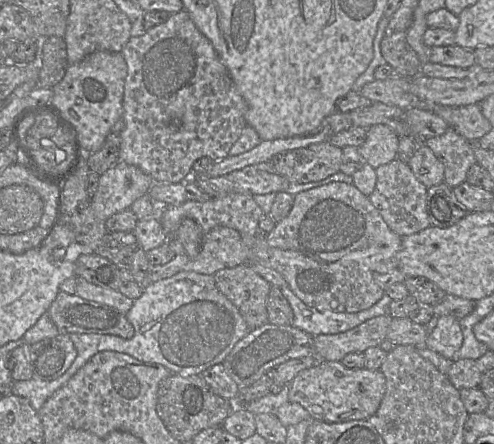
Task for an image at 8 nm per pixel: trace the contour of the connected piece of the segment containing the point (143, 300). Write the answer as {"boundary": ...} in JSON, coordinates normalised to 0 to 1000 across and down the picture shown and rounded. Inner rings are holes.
{"boundary":[[[366,610],[300,642],[287,664],[271,678],[255,714],[271,739],[267,761],[251,764],[221,752],[144,750],[140,759],[156,788],[156,804],[142,829],[119,851],[103,858],[65,849],[59,856],[26,860],[24,887],[57,899],[77,928],[97,896],[128,872],[192,797],[206,791],[253,795],[296,818],[326,820],[348,842],[405,845],[413,833],[449,818],[476,775],[506,745],[482,696],[437,646],[433,622],[389,610]]]}

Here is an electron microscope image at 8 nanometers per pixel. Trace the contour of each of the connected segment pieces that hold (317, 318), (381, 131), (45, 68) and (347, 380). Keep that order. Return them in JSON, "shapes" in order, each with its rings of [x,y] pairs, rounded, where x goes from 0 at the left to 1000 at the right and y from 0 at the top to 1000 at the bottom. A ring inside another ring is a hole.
{"shapes":[[[[585,644],[569,649],[569,660],[593,698],[591,734],[609,741],[630,757],[684,752],[711,743],[743,721],[787,707],[794,673],[779,660],[753,691],[721,705],[644,700],[607,676]],[[623,703],[623,712],[615,707]]],[[[759,279],[743,288],[741,315],[725,340],[735,369],[761,381],[808,351],[808,306],[781,282]]],[[[115,81],[97,83],[87,108],[75,198],[105,200],[128,178],[136,153],[136,106],[130,88]]],[[[646,811],[587,860],[583,899],[609,912],[636,948],[694,953],[745,946],[765,923],[779,881],[781,851],[769,831],[702,829],[688,813]]]]}

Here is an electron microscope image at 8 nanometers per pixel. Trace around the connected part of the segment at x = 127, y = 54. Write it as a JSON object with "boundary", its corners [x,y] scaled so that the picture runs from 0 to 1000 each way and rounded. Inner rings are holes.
{"boundary":[[[374,18],[348,32],[344,41],[298,68],[287,81],[265,83],[245,115],[259,151],[249,218],[249,270],[253,288],[245,297],[245,324],[239,365],[269,372],[304,394],[312,412],[362,412],[387,399],[391,369],[409,354],[443,363],[464,351],[464,340],[502,282],[502,236],[476,191],[468,167],[449,137],[427,92],[403,68],[385,27]]]}

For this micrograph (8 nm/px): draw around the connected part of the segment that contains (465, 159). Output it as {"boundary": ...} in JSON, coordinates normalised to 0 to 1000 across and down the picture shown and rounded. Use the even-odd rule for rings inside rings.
{"boundary":[[[919,291],[856,318],[899,372],[899,412],[921,423],[943,408],[949,378],[964,367],[953,320]]]}

